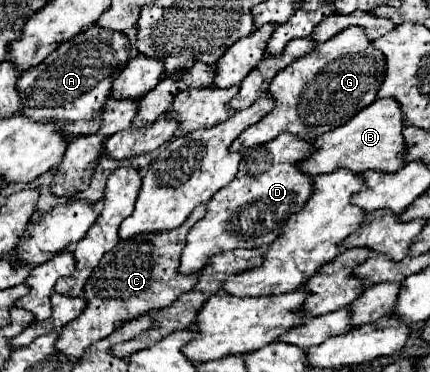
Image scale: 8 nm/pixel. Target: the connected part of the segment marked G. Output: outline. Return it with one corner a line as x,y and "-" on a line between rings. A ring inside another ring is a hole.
349,27
329,41
319,43
313,53
299,57
287,69
277,73
267,89
267,95
275,101
273,111
269,111
259,123
245,129
241,137
231,143
231,151
263,145
281,133
313,141
315,137
347,123
363,107
371,105
383,75
385,59
381,57
381,51
371,45
361,27

